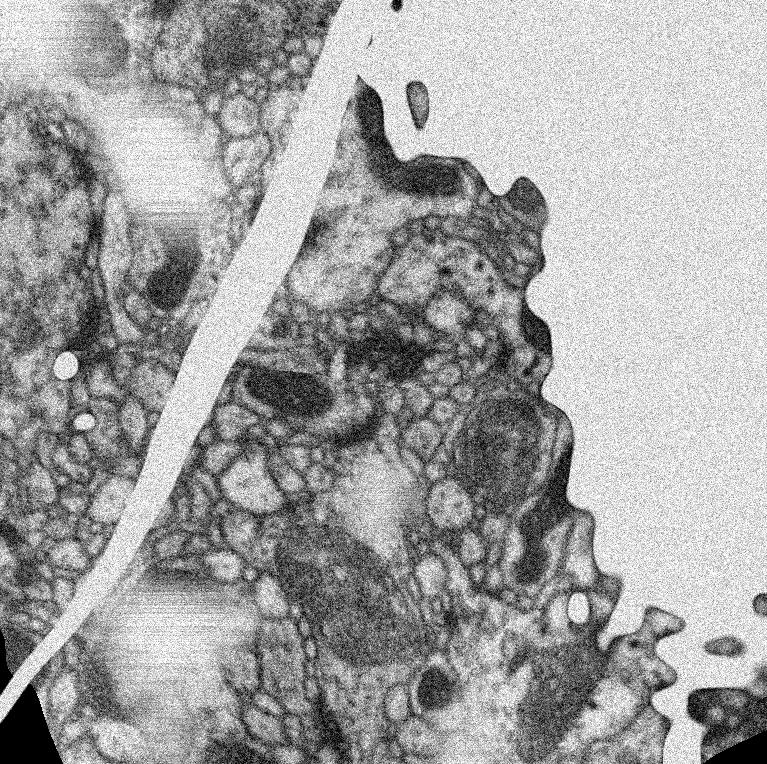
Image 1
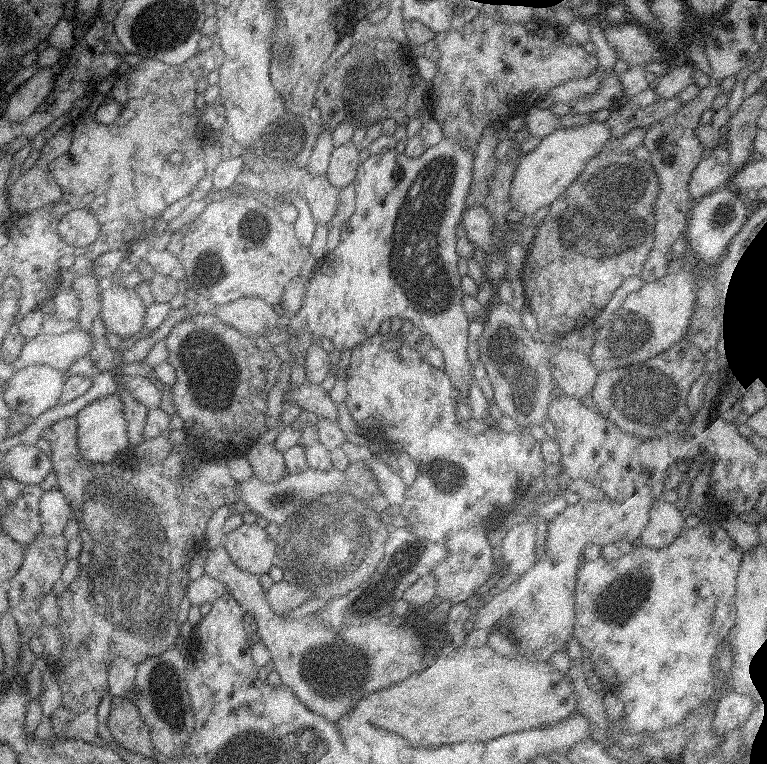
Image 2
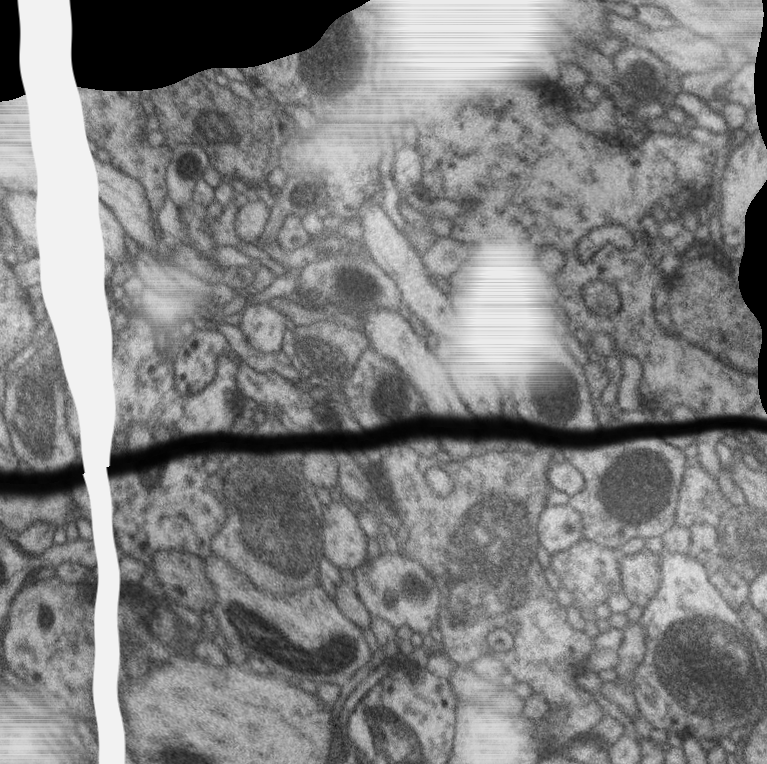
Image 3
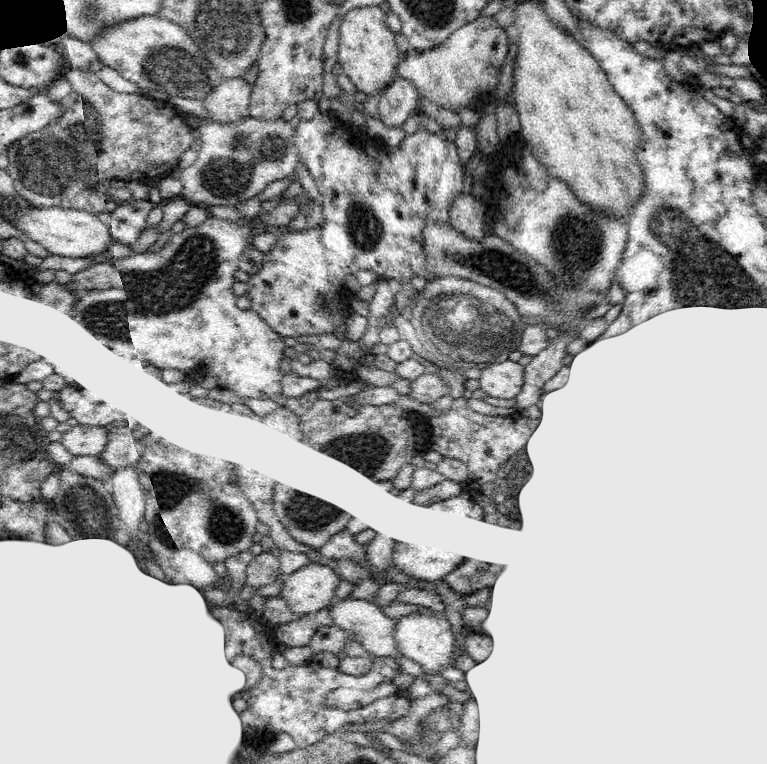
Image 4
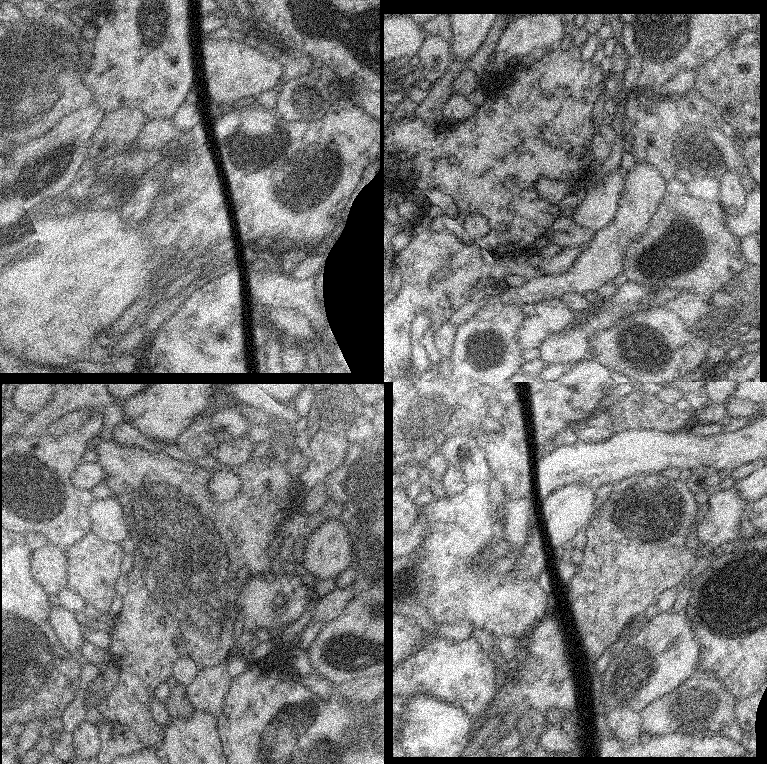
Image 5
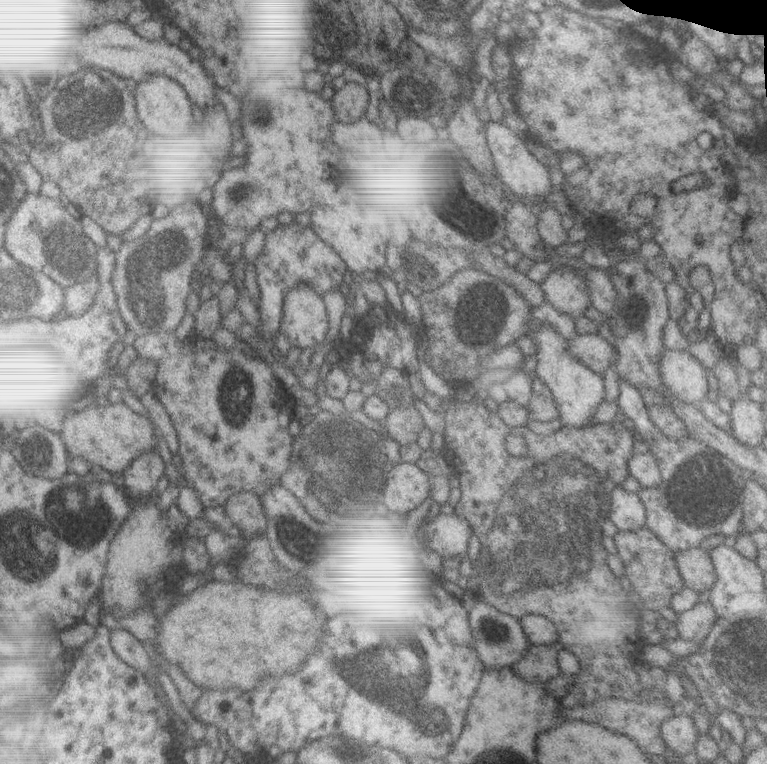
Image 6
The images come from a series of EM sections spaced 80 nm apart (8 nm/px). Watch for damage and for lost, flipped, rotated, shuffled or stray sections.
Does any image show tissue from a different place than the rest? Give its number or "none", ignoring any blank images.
none

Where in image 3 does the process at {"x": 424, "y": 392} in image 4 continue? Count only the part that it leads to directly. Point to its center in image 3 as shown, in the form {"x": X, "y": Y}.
{"x": 320, "y": 469}

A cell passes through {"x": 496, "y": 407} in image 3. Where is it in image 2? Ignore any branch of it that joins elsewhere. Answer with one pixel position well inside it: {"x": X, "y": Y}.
{"x": 122, "y": 311}

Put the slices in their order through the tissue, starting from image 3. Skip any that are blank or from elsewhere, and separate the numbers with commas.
3, 5, 6, 1, 4, 2

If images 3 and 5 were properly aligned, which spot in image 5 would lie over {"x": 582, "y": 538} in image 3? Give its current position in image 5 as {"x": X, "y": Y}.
{"x": 89, "y": 533}

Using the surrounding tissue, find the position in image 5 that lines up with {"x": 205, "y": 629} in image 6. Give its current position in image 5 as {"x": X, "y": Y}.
{"x": 114, "y": 261}

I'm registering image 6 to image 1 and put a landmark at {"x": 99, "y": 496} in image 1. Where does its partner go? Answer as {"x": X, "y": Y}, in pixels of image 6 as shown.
{"x": 684, "y": 359}

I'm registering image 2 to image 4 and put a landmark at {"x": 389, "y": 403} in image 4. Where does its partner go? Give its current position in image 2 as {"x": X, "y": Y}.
{"x": 262, "y": 427}

